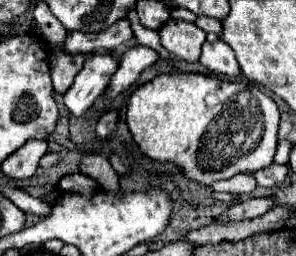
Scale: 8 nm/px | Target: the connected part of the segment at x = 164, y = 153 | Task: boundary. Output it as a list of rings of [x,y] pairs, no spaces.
[[[165,72],[153,80],[141,84],[127,104],[127,126],[135,144],[145,156],[159,162],[177,164],[187,178],[199,184],[213,184],[217,180],[231,178],[239,172],[257,172],[273,162],[277,152],[277,126],[279,108],[255,86],[241,82],[223,82],[205,74],[191,72]]]

